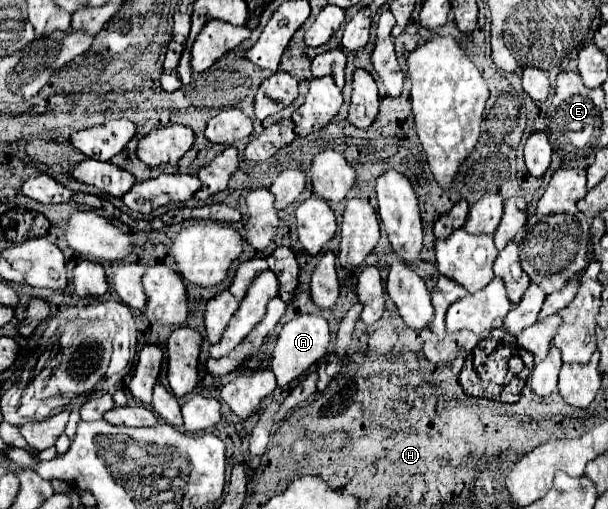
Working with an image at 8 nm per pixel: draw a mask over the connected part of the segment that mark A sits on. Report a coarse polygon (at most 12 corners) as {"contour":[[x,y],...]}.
{"contour":[[324,318],[284,324],[270,364],[288,386],[326,354]]}

